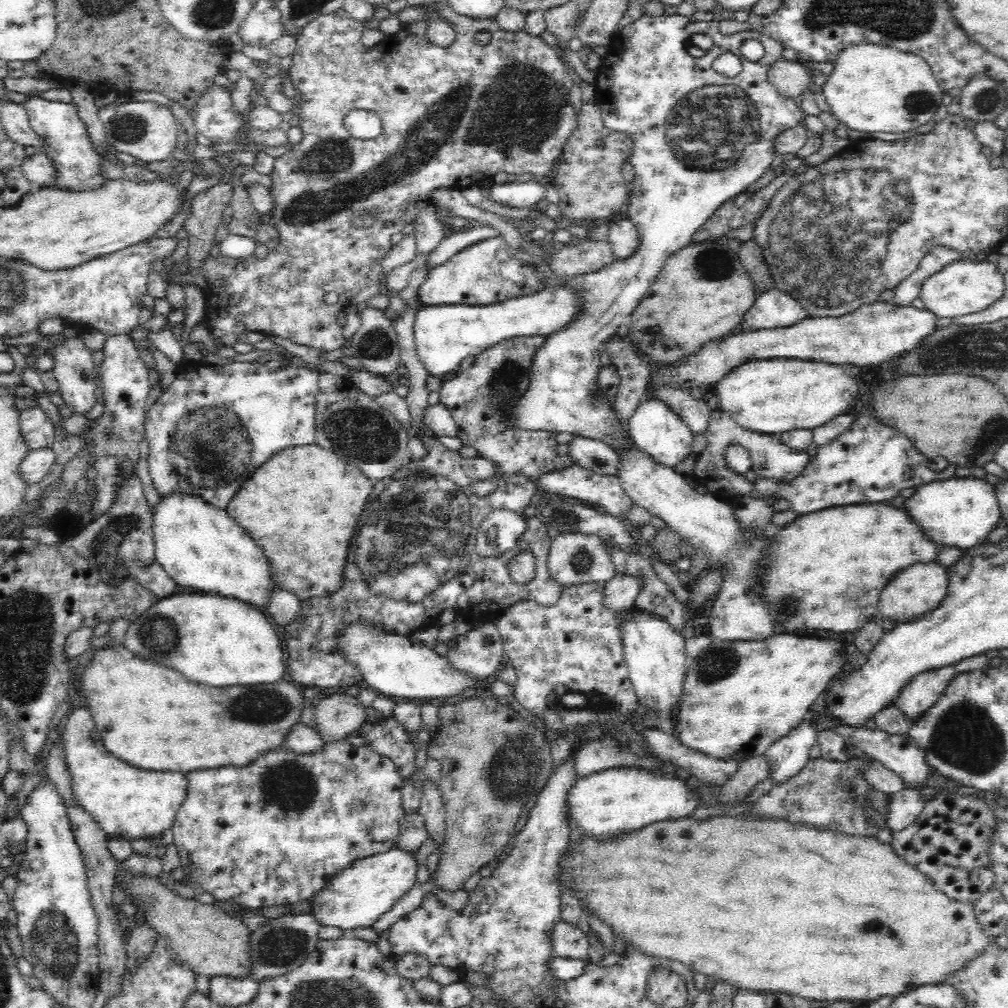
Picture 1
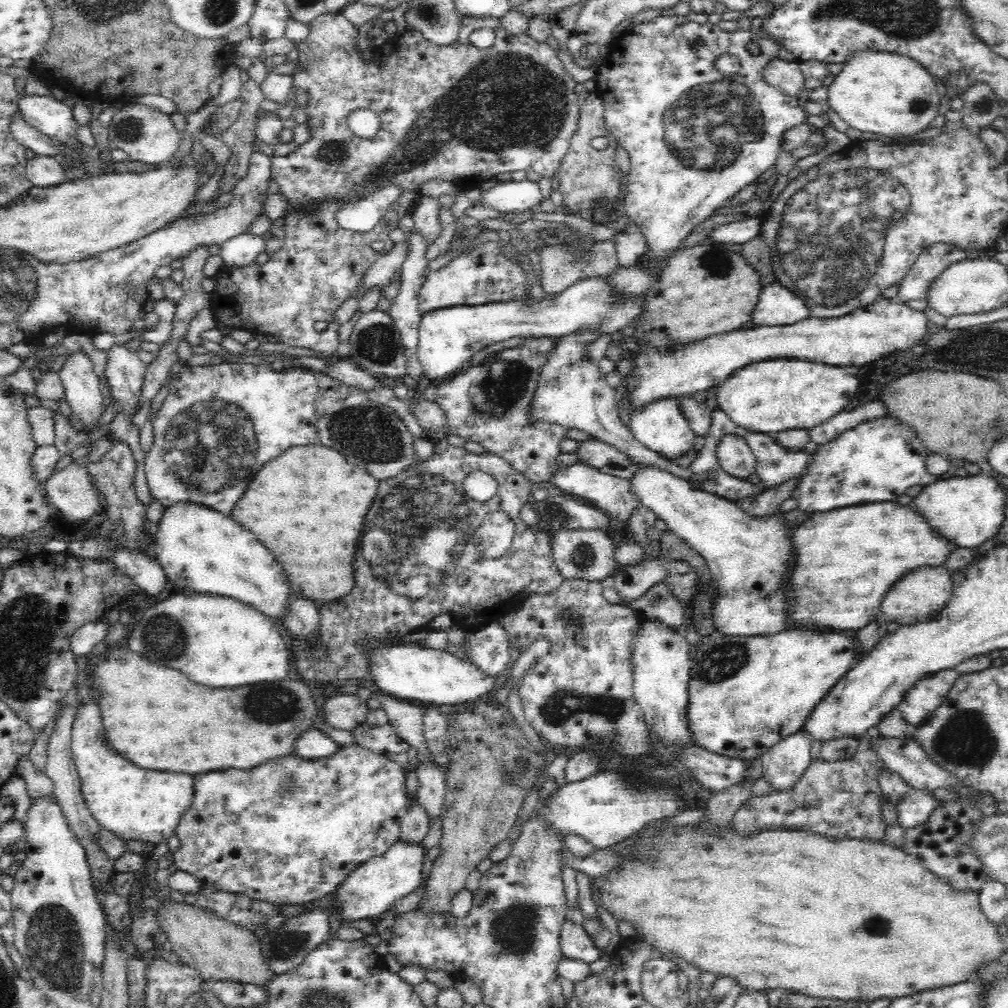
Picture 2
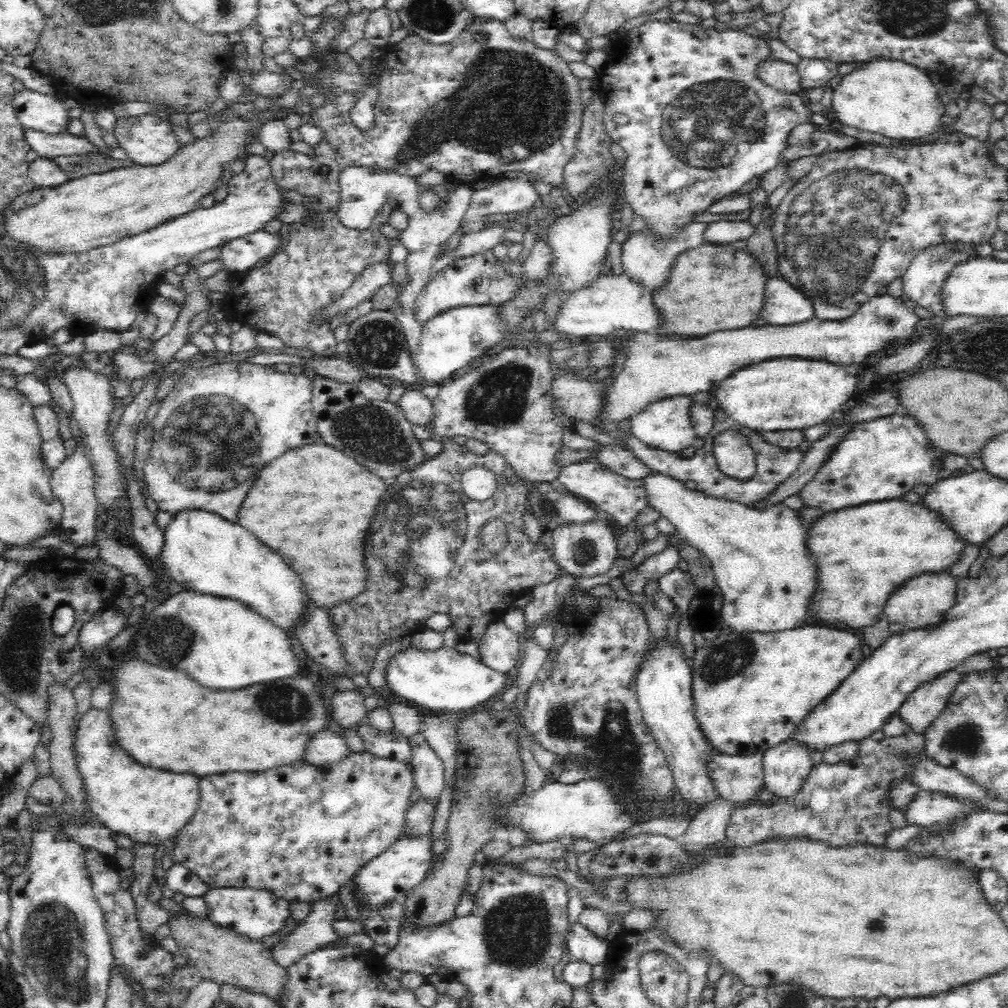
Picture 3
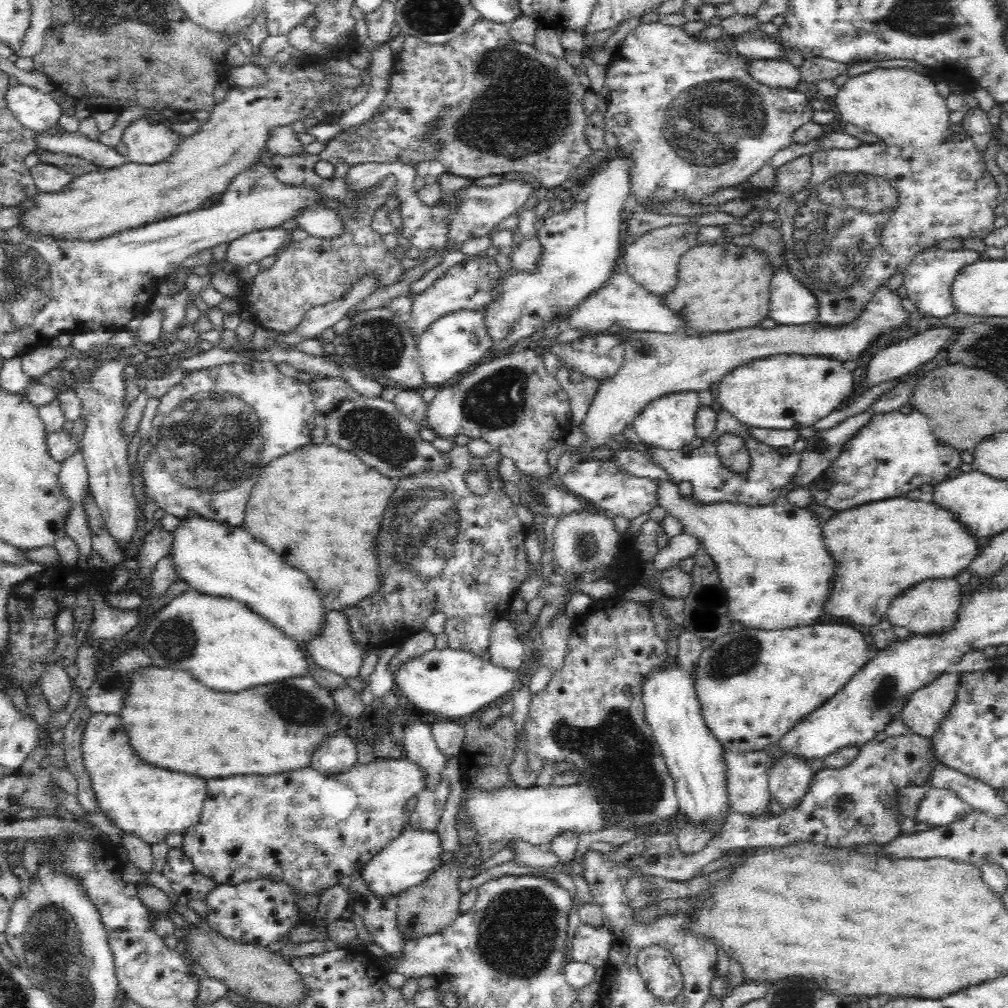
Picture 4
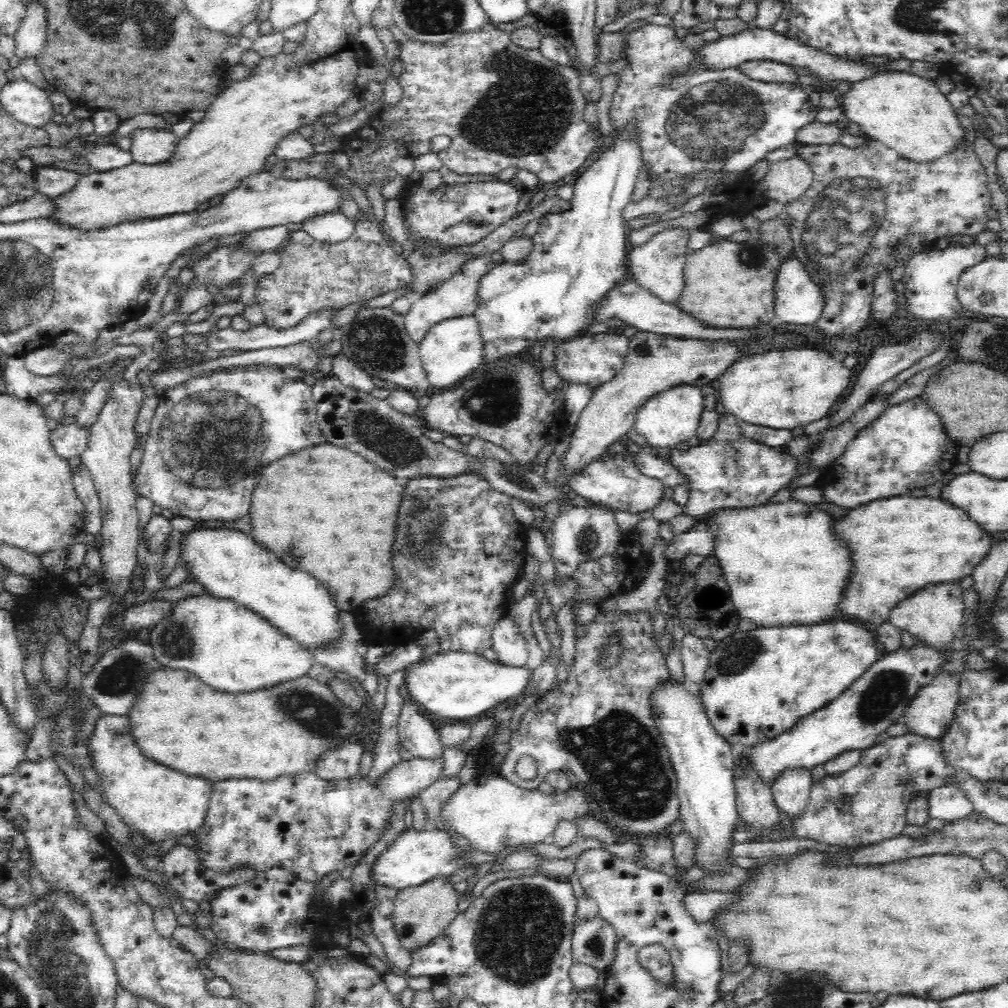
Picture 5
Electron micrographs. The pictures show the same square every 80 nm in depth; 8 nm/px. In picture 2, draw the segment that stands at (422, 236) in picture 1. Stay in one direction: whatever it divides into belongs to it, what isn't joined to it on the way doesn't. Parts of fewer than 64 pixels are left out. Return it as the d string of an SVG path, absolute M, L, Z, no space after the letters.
M421 194L414 203L414 210L410 213L415 227L423 236L427 237L430 244L433 244L440 237L442 230L439 222L440 208L439 200Z

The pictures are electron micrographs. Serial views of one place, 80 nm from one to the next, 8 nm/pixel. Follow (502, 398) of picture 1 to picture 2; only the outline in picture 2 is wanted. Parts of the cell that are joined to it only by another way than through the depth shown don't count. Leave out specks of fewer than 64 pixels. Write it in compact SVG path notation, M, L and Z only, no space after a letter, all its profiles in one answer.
M528 338L520 346L503 349L485 358L477 368L465 368L452 378L437 383L435 403L445 422L444 433L460 436L464 440L478 442L487 453L496 453L502 457L513 470L522 474L531 483L549 482L559 470L557 456L560 454L560 442L566 436L568 427L560 423L544 421L534 417L532 402L540 386L540 372L548 362L555 346L553 338Z

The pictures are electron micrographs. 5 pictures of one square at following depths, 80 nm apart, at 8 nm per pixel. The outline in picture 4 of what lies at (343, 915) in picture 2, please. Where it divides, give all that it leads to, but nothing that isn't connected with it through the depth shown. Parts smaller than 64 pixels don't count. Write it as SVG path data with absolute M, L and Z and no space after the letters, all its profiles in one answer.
M406 827L373 856L362 868L364 880L376 895L397 895L427 880L434 870L444 866L444 848L437 830L416 830Z

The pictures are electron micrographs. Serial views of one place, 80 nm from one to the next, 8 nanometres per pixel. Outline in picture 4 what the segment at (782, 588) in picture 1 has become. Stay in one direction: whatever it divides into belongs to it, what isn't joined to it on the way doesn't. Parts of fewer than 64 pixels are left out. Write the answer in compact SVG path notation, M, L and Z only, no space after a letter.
M890 498L884 502L872 502L852 510L844 510L828 520L828 526L824 526L824 534L828 534L828 546L832 546L832 552L836 554L836 558L840 558L840 578L836 578L836 594L832 594L832 602L824 606L826 615L842 618L854 626L874 626L882 622L892 600L924 580L955 578L972 564L982 548L978 537L966 523L958 520L956 512L946 510L936 502L910 498Z

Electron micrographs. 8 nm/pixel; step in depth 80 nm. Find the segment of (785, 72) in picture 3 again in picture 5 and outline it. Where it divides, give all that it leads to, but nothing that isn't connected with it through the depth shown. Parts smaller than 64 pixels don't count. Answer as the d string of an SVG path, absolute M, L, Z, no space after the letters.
M748 61L740 63L737 69L755 81L797 83L798 72L778 62Z

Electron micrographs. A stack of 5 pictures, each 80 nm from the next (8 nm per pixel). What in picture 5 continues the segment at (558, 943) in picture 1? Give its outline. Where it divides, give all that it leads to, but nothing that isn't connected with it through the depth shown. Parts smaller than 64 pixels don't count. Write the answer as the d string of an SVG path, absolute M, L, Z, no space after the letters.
M599 914L581 920L574 928L571 948L576 963L584 963L600 972L606 972L616 958L614 925Z

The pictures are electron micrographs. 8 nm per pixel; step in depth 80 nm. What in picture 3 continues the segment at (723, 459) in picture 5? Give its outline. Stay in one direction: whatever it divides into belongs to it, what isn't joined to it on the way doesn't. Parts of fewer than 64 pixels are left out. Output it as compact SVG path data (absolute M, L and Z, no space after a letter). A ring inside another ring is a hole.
M720 408L714 411L714 420L713 429L704 437L703 447L696 449L696 454L694 454L692 458L683 458L679 453L654 448L642 442L640 439L637 439L631 433L622 433L620 429L606 433L610 434L610 436L619 436L620 440L622 440L623 448L634 451L634 454L638 455L640 460L649 468L652 468L655 473L662 474L668 478L674 478L682 483L685 483L687 480L692 480L692 482L696 482L695 491L704 496L732 502L741 502L749 507L755 507L759 505L760 502L765 502L771 496L772 490L776 490L777 486L780 486L782 482L798 470L798 466L800 466L800 461L803 457L803 453L799 448L792 450L783 449L764 442L757 431L742 426ZM727 430L734 430L746 436L749 445L752 447L757 470L754 476L748 480L743 481L728 477L726 474L723 474L717 466L715 454L713 453L713 440L716 435L721 432L726 432Z

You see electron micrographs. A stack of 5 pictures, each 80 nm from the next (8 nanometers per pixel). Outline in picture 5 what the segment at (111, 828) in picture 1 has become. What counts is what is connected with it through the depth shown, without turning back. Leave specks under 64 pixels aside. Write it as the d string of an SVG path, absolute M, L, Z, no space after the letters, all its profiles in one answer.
M103 715L96 722L91 751L96 771L103 778L105 802L119 813L128 828L138 829L153 843L174 839L175 836L195 836L206 822L212 798L212 781L184 776L150 760L134 740L132 723L127 716Z

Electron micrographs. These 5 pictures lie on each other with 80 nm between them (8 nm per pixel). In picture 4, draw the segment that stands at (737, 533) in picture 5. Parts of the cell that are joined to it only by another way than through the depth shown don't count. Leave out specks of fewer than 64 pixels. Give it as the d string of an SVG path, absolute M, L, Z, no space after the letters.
M658 481L658 504L668 509L668 514L675 517L682 524L682 532L688 534L694 534L702 539L702 545L704 550L716 563L716 570L720 577L720 584L726 596L728 597L728 613L730 617L737 624L739 628L748 627L753 629L762 630L776 630L784 627L799 627L808 626L820 622L820 618L826 615L826 602L832 594L832 588L834 588L834 578L836 578L836 572L838 572L838 562L836 558L832 556L832 552L826 548L826 540L824 540L824 521L814 513L814 511L808 509L808 507L800 507L796 503L788 501L787 497L778 496L776 500L768 503L766 506L746 506L744 504L730 504L728 502L718 502L718 504L708 504L705 506L698 506L695 508L691 497L683 497L674 482L662 482Z

